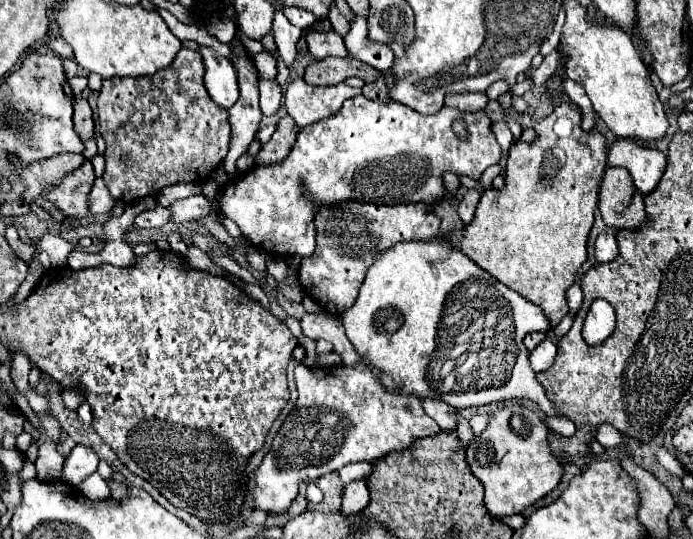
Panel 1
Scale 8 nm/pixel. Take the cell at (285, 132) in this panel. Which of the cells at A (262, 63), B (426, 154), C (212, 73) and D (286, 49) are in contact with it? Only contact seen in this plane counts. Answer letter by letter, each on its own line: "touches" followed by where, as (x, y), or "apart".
A: apart
B: touches (283, 159)
C: apart
D: apart

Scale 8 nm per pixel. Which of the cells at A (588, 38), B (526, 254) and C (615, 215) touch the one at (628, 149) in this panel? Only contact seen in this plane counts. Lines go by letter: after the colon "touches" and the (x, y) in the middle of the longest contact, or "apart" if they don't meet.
A: touches (625, 140)
B: touches (606, 157)
C: touches (630, 177)

